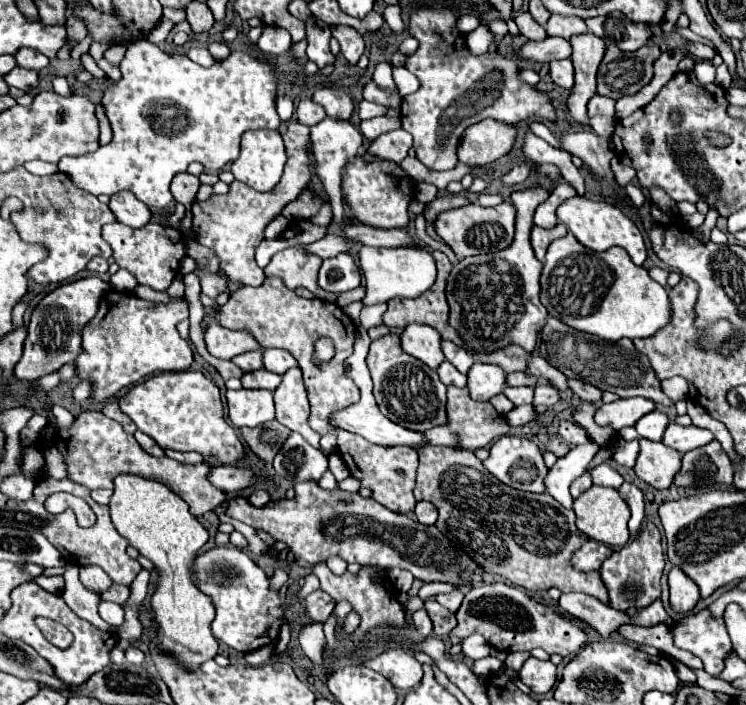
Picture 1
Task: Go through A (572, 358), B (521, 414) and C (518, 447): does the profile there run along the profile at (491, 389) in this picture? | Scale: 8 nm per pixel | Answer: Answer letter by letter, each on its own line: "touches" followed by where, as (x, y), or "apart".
A: apart
B: apart
C: apart

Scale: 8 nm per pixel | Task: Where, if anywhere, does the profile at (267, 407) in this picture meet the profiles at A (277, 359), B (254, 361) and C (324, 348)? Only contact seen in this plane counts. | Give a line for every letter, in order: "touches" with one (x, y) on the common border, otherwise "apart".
A: apart
B: apart
C: apart

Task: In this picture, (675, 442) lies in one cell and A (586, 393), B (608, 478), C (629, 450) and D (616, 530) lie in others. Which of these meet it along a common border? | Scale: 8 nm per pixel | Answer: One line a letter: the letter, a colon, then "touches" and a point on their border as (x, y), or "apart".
A: apart
B: apart
C: apart
D: apart

